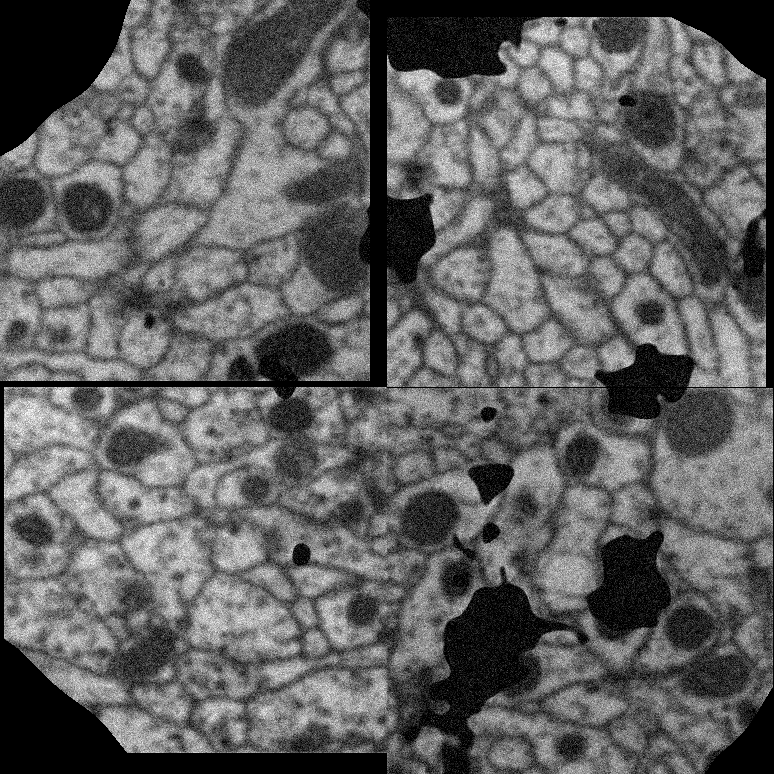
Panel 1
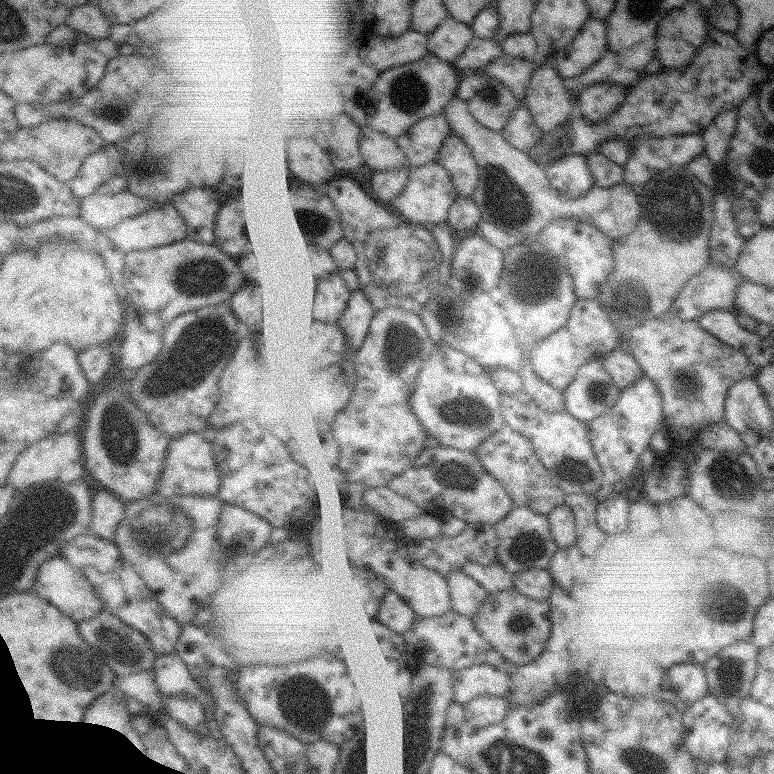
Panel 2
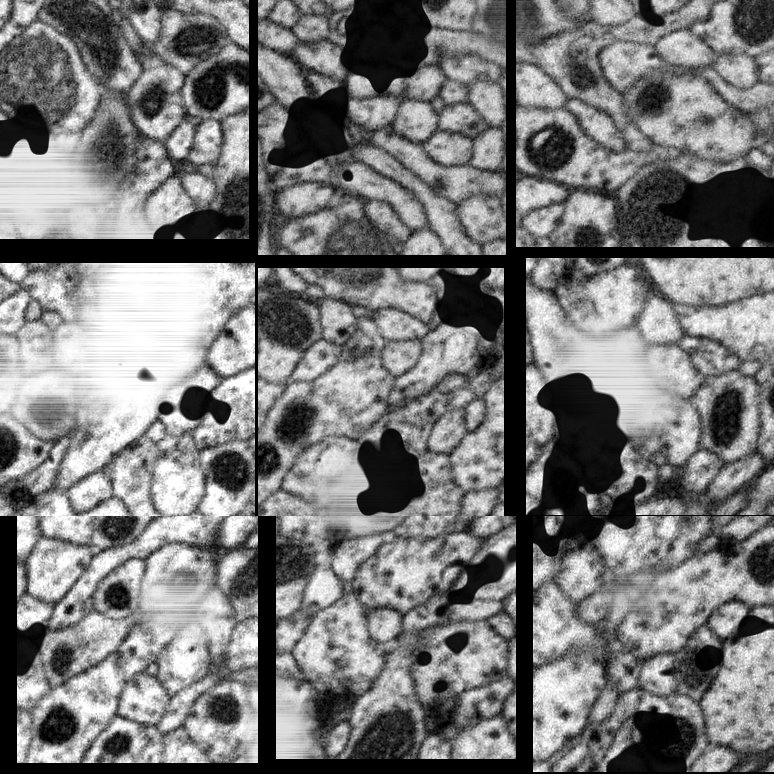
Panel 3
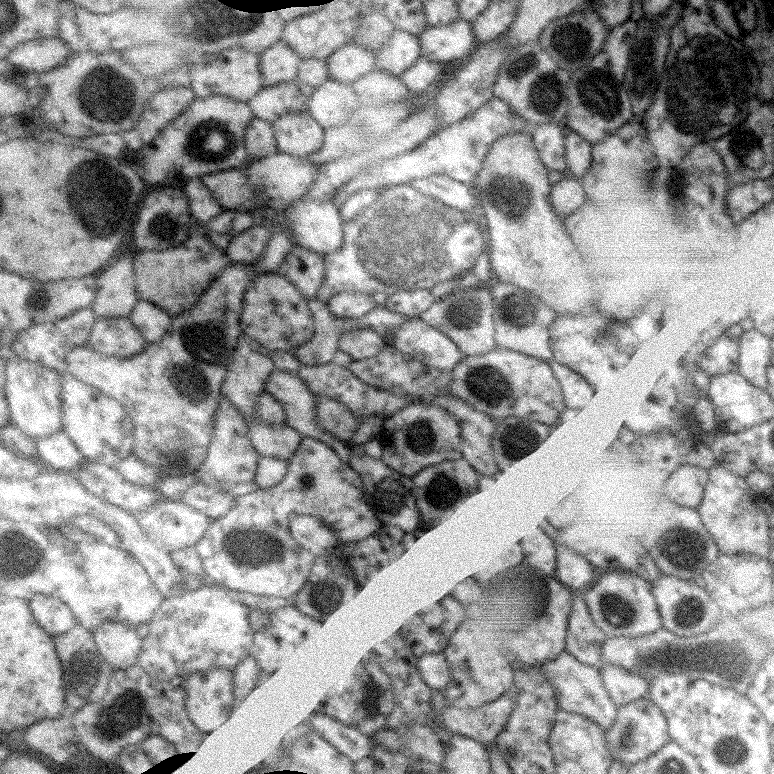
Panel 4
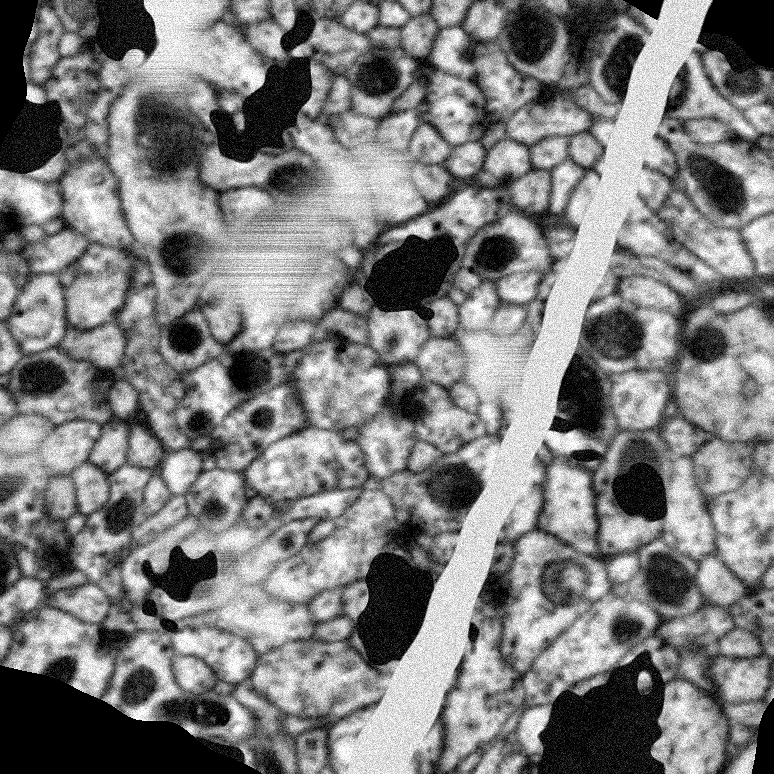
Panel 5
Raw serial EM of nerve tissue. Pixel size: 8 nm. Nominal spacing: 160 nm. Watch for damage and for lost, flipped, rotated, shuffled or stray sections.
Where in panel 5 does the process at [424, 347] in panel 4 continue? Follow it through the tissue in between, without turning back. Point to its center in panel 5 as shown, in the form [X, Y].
[295, 335]

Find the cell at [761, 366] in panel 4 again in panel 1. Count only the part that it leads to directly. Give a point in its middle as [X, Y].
[122, 141]

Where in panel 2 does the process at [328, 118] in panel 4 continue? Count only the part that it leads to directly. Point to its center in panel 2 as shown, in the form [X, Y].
[379, 152]

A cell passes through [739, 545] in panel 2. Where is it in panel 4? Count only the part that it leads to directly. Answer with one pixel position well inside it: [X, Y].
[685, 487]

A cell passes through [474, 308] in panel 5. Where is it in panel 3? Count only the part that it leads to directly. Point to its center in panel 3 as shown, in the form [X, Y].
[482, 218]

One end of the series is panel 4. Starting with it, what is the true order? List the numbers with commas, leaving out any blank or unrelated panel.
4, 3, 1, 5, 2

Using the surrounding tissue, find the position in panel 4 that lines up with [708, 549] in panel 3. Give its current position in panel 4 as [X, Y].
[78, 546]

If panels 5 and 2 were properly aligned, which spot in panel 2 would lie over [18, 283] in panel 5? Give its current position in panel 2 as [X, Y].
[773, 383]

